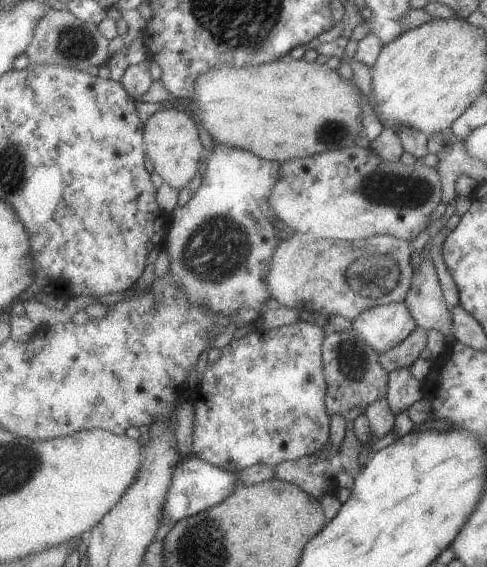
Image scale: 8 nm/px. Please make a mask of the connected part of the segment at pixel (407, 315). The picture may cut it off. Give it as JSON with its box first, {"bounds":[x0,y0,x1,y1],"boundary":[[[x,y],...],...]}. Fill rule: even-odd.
{"bounds":[354,302,418,354],"boundary":[[[406,302],[372,307],[354,320],[354,330],[382,354],[400,346],[418,327]]]}

